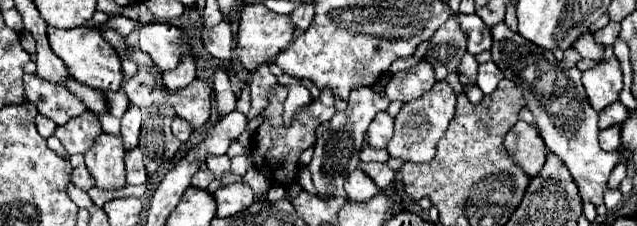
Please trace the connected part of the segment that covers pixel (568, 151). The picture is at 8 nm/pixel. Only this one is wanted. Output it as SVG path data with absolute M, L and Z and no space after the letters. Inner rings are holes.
M505 22L497 24L491 30L491 34L493 34L493 46L491 46L493 62L501 68L507 80L515 80L521 84L527 108L535 116L543 142L569 168L581 198L593 202L595 206L603 204L603 192L607 190L611 170L619 162L619 152L617 150L605 152L599 146L597 140L599 114L589 104L589 98L581 84L581 70L575 66L573 68L561 66L561 62L555 60L551 50L545 50L529 40L523 40L523 36L511 32Z

